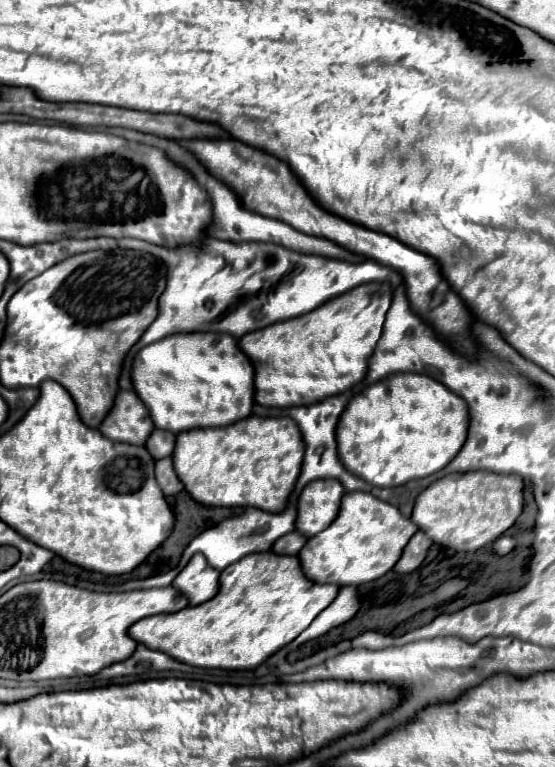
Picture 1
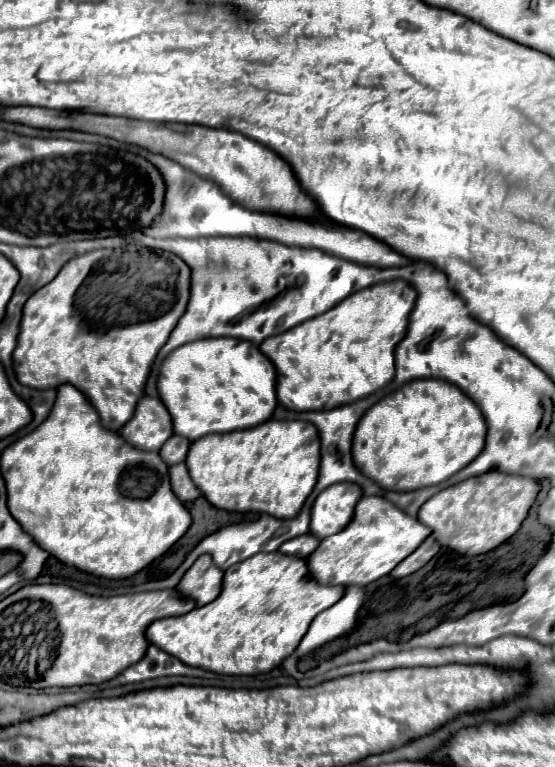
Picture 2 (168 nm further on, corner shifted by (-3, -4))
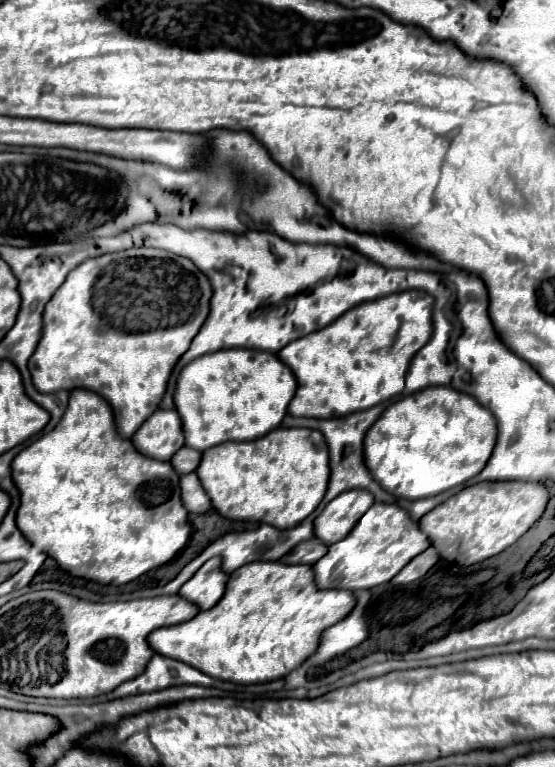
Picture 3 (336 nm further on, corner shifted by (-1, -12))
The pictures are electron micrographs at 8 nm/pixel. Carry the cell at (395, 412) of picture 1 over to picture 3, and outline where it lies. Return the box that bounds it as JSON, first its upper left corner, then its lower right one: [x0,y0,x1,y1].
[366,386,496,498]

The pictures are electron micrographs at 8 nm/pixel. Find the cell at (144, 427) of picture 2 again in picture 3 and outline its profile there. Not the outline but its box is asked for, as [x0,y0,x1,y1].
[132,410,186,460]

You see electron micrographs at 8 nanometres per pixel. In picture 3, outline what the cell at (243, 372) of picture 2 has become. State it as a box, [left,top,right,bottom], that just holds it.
[176,348,296,450]

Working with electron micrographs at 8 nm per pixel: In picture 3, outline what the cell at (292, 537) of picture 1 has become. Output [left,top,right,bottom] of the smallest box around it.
[280,538,328,564]

